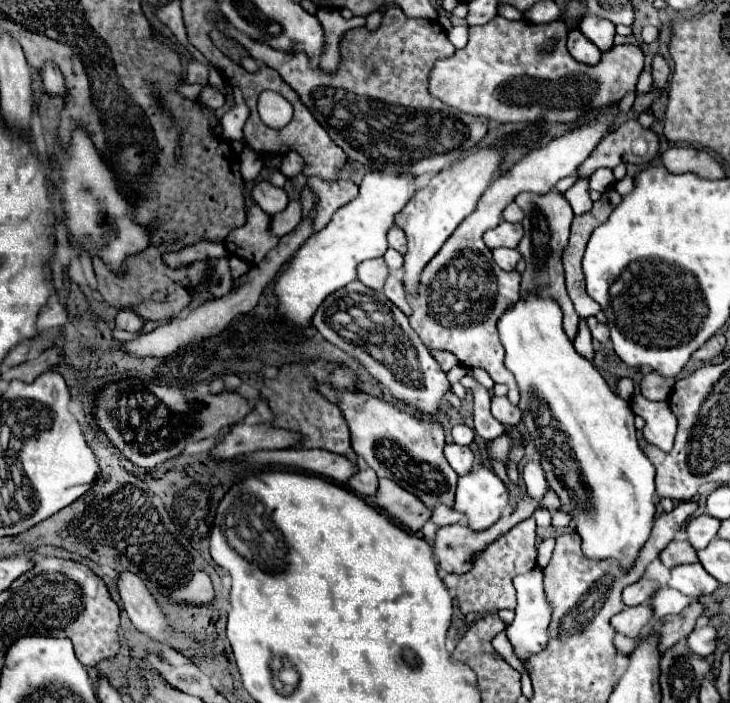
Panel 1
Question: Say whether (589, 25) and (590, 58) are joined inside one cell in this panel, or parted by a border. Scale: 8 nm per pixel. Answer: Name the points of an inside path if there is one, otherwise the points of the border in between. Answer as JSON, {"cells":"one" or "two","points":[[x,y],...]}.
{"cells":"two","points":[[577,25],[579,27],[579,31],[582,32],[582,34],[586,36],[588,40],[591,40],[594,44],[596,44],[596,46],[602,51]]}

